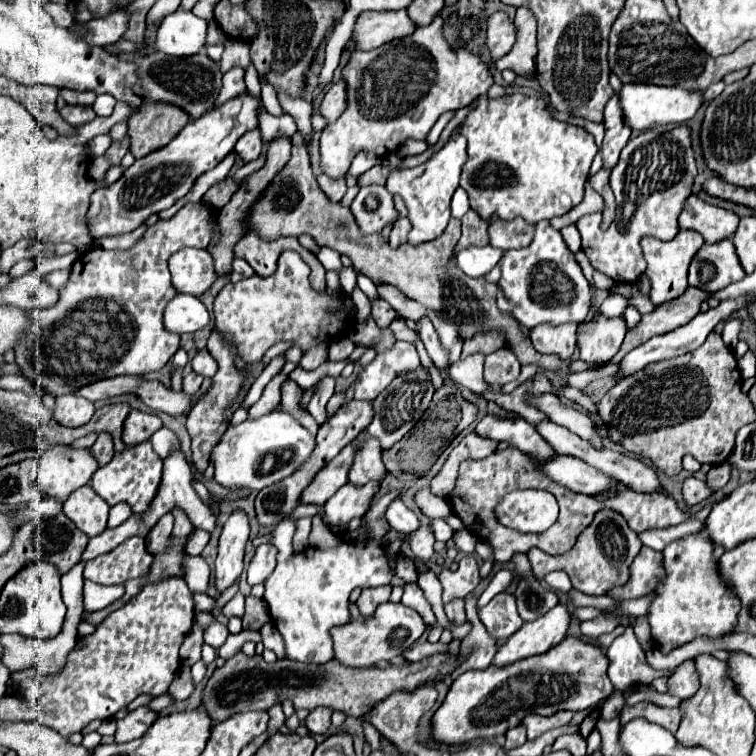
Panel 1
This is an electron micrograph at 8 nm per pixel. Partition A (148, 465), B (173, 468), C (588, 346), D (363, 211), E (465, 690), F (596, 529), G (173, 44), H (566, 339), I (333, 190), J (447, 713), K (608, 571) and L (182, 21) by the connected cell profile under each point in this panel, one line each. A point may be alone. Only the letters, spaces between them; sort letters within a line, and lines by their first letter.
A
B
C
D
E J
F K
G L
H
I

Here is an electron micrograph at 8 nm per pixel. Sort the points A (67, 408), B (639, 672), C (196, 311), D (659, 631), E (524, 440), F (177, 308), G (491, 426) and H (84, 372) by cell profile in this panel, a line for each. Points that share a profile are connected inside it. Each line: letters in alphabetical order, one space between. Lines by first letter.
A
B
C F
D
E G
H

